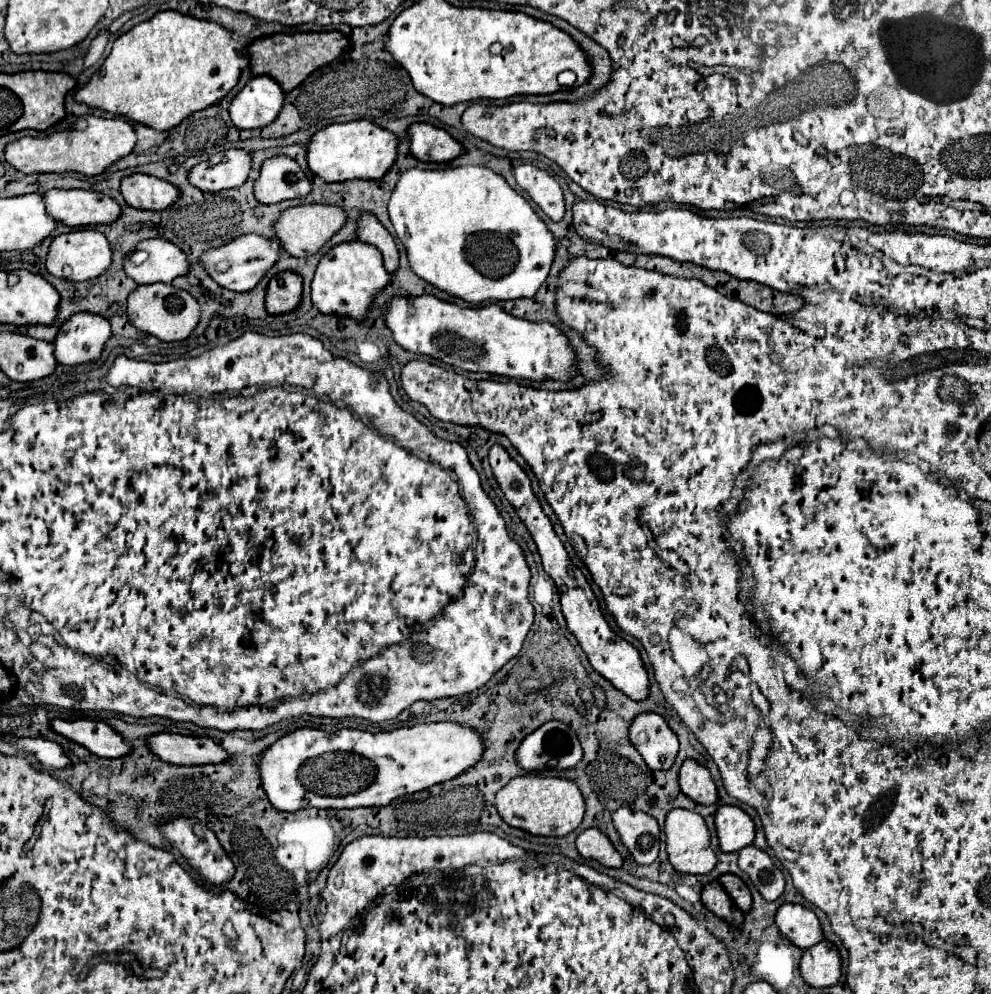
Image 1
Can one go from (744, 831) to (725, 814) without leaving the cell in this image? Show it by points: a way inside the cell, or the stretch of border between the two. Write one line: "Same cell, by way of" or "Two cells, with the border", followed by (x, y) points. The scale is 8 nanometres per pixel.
Same cell, by way of (740, 820)

